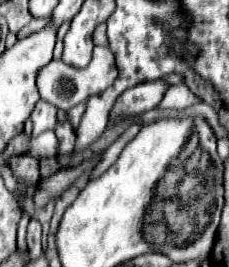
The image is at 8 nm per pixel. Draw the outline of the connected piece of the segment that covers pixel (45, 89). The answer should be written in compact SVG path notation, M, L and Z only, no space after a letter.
M95 46L93 50L93 60L87 68L71 68L67 64L63 64L61 60L53 60L49 62L45 68L41 68L39 76L37 76L37 88L41 92L41 98L49 104L53 104L59 110L69 110L71 106L87 100L89 96L95 96L99 92L103 92L109 84L113 84L113 80L117 78L117 66L113 60L113 52L109 52L107 46Z

